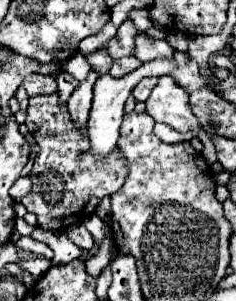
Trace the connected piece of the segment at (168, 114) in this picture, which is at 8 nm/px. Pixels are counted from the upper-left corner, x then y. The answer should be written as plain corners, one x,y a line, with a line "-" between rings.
162,76
158,80
156,88
152,90
150,98
146,100
146,112
156,122
168,124
170,128
174,128
174,130
178,130
182,134
194,132
198,136
198,140
204,144
202,156
204,156
207,164
210,166
217,161
212,136
206,130
202,130
202,124
198,122
198,118
190,110
188,92
182,90
182,86
176,84
174,78

